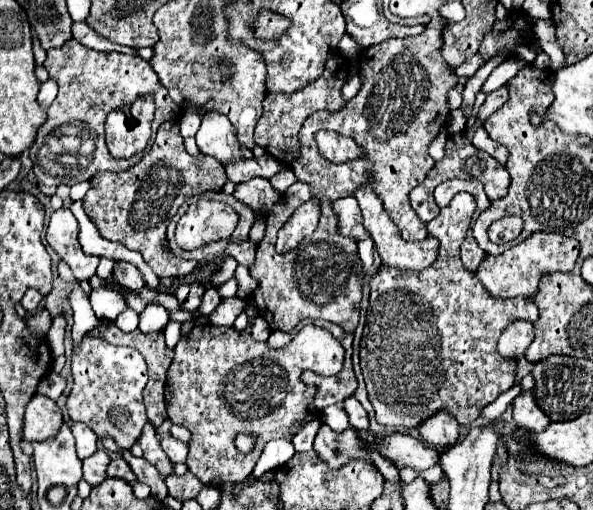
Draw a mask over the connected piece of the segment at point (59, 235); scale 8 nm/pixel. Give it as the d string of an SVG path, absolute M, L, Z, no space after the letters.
M59 209L51 215L45 235L47 243L71 267L73 275L79 281L87 281L89 277L95 275L99 257L87 257L79 245L77 235L79 235L79 223L69 209Z

